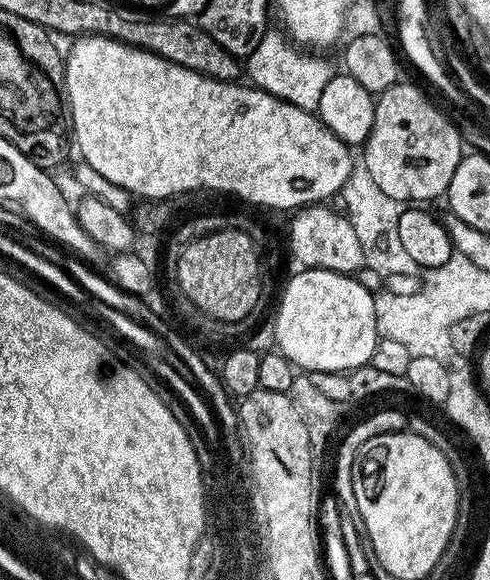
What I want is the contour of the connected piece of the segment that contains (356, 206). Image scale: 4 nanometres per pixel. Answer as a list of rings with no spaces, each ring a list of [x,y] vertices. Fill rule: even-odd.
[[[362,161],[356,162],[352,168],[349,181],[342,187],[340,200],[343,199],[343,209],[356,230],[358,240],[361,242],[364,251],[364,266],[371,269],[380,277],[386,277],[393,273],[405,273],[406,276],[420,276],[423,268],[417,265],[417,261],[408,254],[397,254],[394,250],[385,251],[383,249],[376,249],[379,245],[379,233],[382,229],[394,227],[399,223],[399,216],[405,210],[405,205],[397,202],[395,199],[388,197],[381,192],[374,182],[373,177],[369,174],[369,169]]]

